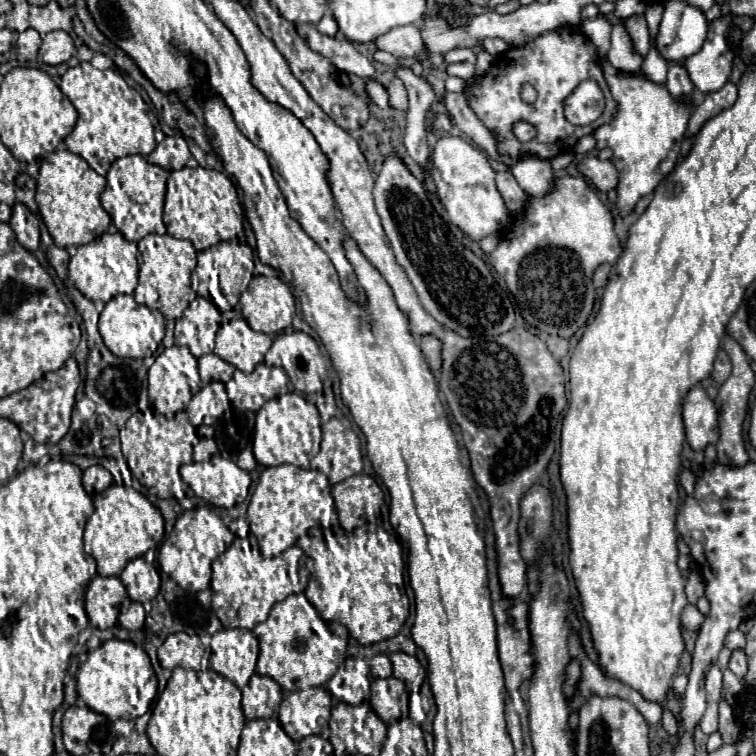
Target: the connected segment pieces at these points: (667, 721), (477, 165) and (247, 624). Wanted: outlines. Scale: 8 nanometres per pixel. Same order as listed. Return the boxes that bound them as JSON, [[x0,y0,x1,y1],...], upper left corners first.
[[662,708,680,736],[432,136,508,242],[212,537,310,630]]

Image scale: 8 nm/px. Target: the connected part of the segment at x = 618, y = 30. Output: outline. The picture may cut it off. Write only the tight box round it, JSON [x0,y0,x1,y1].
[608,22,642,74]

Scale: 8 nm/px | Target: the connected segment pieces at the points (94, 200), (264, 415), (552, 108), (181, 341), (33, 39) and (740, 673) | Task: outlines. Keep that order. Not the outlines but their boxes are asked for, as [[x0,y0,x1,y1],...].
[[36,150,110,248],[253,392,322,468],[470,26,616,160],[175,308,206,358],[16,28,42,62],[728,650,746,678]]

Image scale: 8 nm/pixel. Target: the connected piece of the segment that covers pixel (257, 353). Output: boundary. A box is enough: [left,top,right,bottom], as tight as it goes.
[214,320,272,374]

